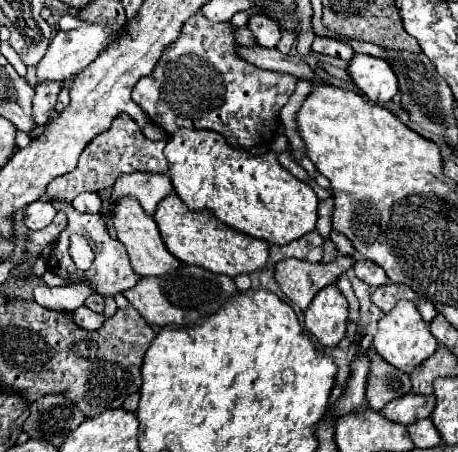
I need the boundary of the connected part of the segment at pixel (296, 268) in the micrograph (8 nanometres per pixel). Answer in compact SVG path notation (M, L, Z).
M340 254L332 264L310 264L298 258L286 258L276 264L276 282L280 290L300 308L306 310L312 298L326 286L334 284L340 274L352 268L356 258Z

